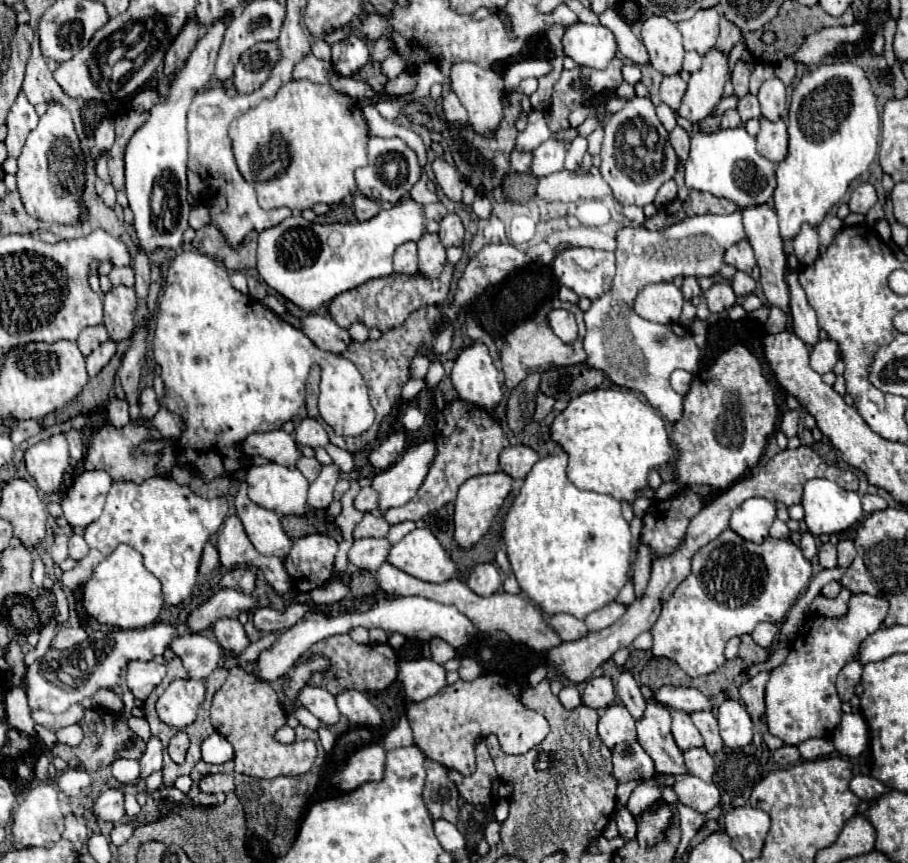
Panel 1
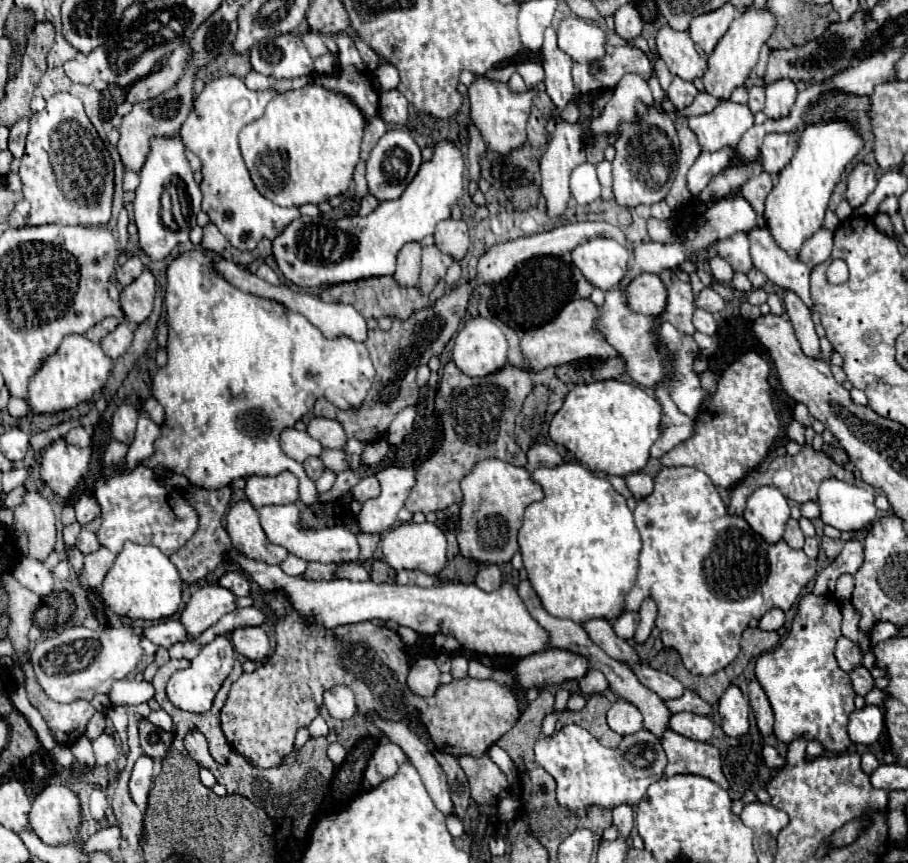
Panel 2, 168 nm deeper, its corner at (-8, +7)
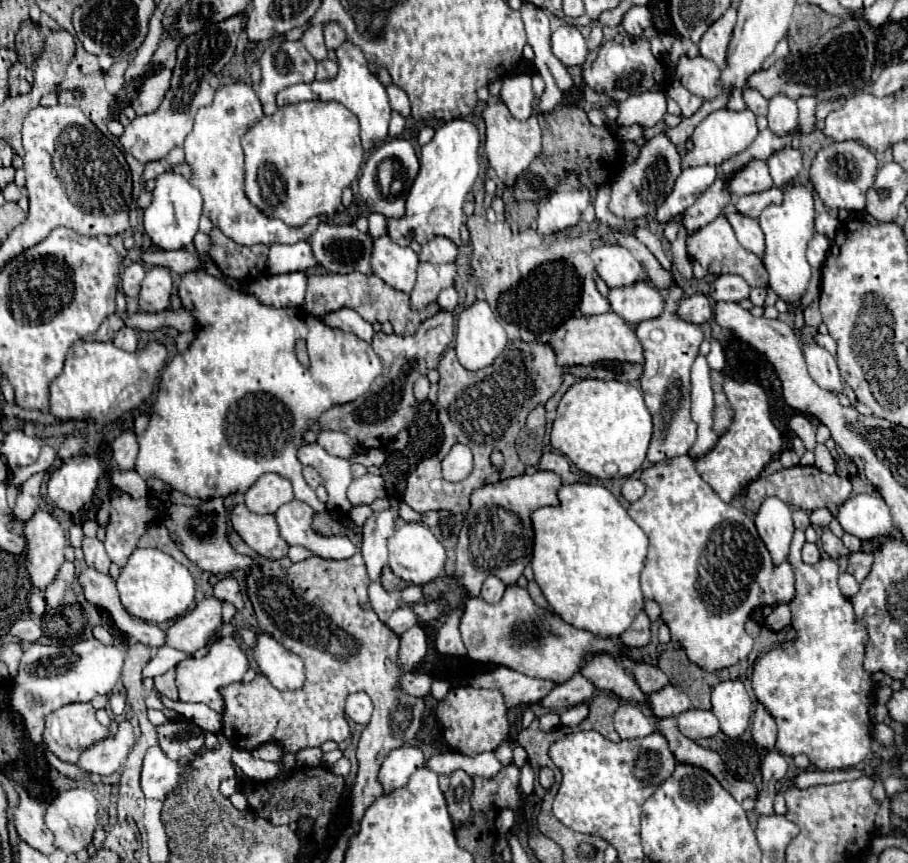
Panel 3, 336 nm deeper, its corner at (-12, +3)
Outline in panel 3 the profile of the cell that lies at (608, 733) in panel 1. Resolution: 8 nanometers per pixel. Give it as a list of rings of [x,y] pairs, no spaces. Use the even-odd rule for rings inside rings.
[[[621,703],[615,711],[613,723],[621,739],[639,739],[657,731],[655,723],[643,713],[643,709],[633,703]]]

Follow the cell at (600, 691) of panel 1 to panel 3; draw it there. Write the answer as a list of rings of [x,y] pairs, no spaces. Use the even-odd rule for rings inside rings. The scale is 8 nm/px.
[[[575,673],[569,681],[555,685],[555,689],[541,699],[541,705],[549,709],[567,709],[579,703],[587,703],[595,693],[593,681],[583,677],[581,673]]]

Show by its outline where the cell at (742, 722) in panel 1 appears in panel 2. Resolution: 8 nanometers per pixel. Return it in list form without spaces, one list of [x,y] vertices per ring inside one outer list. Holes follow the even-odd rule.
[[[729,685],[719,699],[719,719],[721,729],[729,737],[741,737],[749,731],[749,699],[741,693],[737,685]]]

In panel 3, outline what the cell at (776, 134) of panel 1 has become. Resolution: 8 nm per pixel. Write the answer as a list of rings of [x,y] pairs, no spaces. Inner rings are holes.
[[[785,147],[781,151],[775,151],[769,157],[767,165],[769,165],[769,173],[773,177],[775,187],[783,187],[789,181],[793,181],[799,175],[801,167],[803,167],[801,153],[797,149],[793,149],[793,147]]]

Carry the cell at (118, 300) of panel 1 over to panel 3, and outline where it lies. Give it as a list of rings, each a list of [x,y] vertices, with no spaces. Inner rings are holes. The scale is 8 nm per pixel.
[[[153,267],[147,271],[141,291],[139,291],[139,307],[145,313],[161,313],[169,307],[169,297],[173,291],[171,271],[165,267]]]

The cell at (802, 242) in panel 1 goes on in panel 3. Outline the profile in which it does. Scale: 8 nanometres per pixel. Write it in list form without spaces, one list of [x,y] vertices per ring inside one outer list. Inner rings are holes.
[[[817,233],[813,237],[813,241],[809,243],[809,249],[807,249],[807,261],[809,261],[811,269],[821,269],[823,267],[829,247],[831,247],[831,239],[827,235]]]

